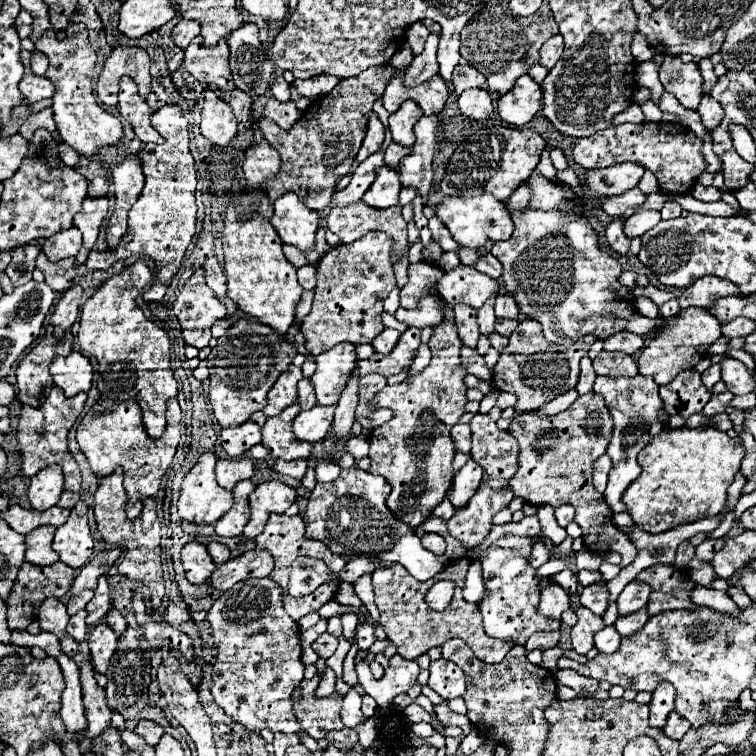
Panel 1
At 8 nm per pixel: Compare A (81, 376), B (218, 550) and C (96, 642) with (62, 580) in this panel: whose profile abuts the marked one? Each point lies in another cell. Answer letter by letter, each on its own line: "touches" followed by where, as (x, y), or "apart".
A: apart
B: apart
C: apart

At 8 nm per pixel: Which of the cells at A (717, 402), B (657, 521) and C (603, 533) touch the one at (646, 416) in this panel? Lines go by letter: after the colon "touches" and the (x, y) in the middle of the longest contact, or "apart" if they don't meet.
A: apart
B: touches (639, 466)
C: touches (610, 414)

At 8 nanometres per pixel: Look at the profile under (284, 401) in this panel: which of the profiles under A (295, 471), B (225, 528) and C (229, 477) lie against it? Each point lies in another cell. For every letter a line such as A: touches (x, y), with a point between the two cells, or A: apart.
A: apart
B: apart
C: apart

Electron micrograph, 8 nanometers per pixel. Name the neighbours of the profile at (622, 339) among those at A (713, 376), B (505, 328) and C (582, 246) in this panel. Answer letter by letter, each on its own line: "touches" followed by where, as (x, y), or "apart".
A: apart
B: apart
C: touches (624, 330)

